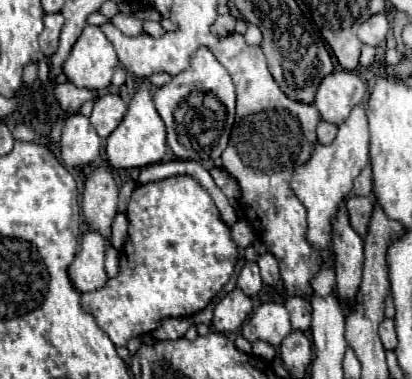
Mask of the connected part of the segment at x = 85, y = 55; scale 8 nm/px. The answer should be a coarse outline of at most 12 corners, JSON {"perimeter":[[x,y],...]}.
{"perimeter":[[85,26],[63,66],[79,88],[105,90],[119,58]]}

